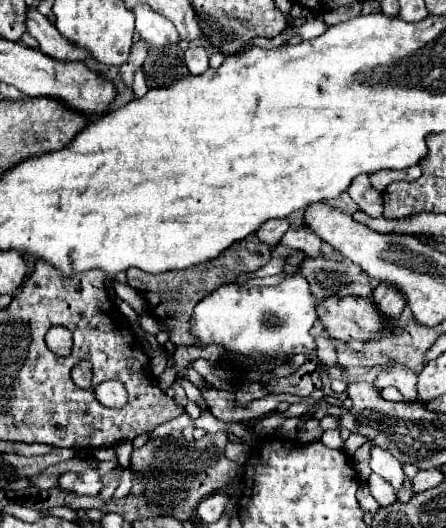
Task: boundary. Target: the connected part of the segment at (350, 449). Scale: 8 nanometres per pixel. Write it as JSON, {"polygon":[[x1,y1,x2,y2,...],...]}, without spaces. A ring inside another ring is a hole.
{"polygon":[[351,433,348,440,344,442,344,450,349,456,353,456,356,450,367,441,369,441,368,438]]}

